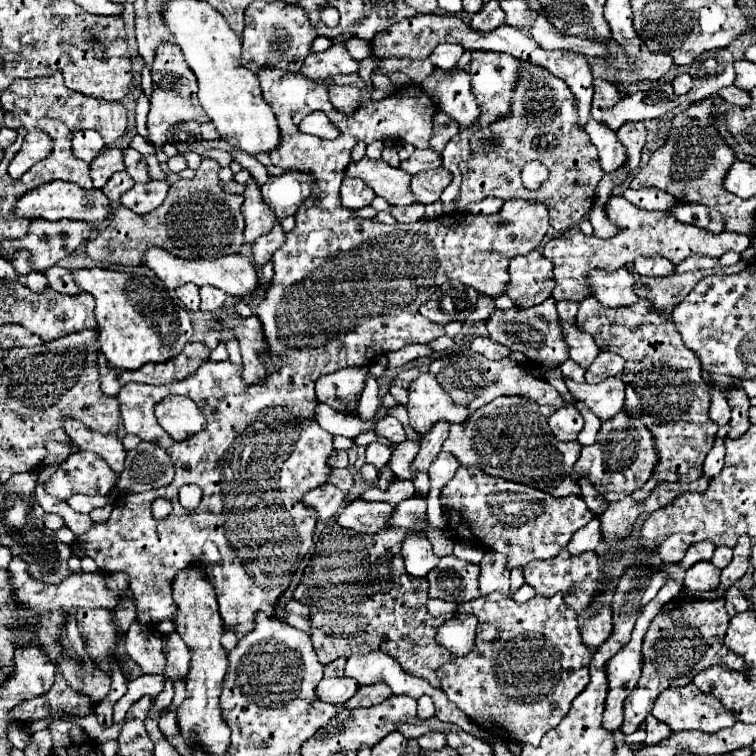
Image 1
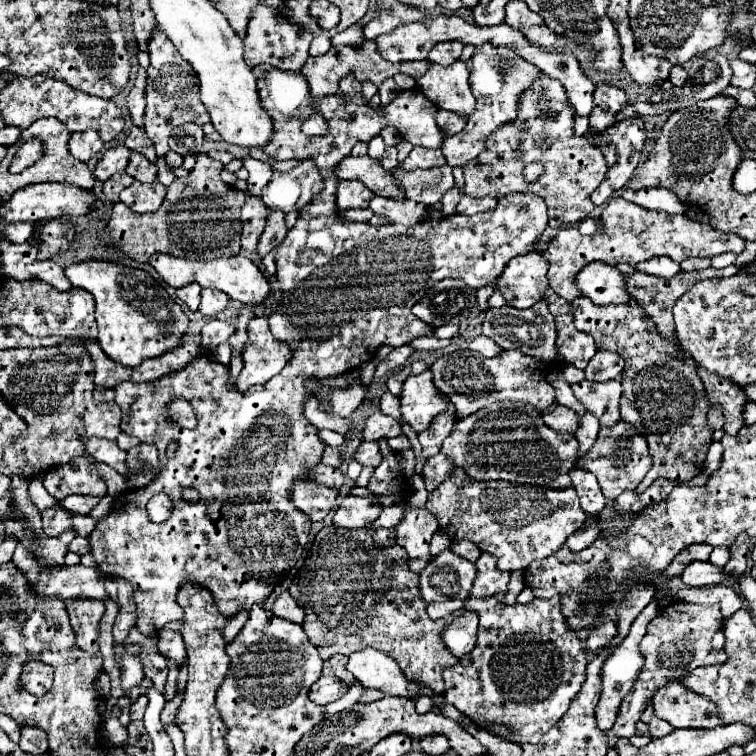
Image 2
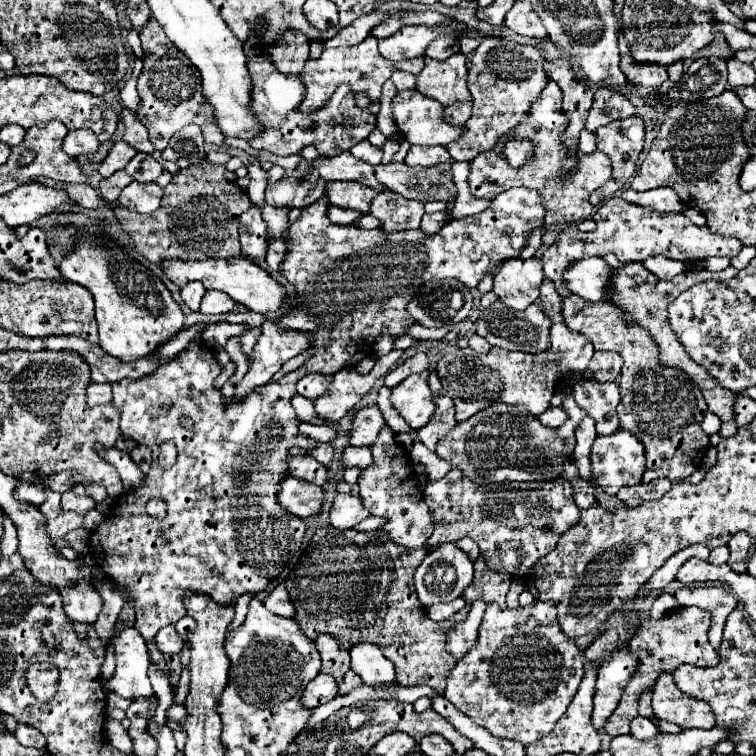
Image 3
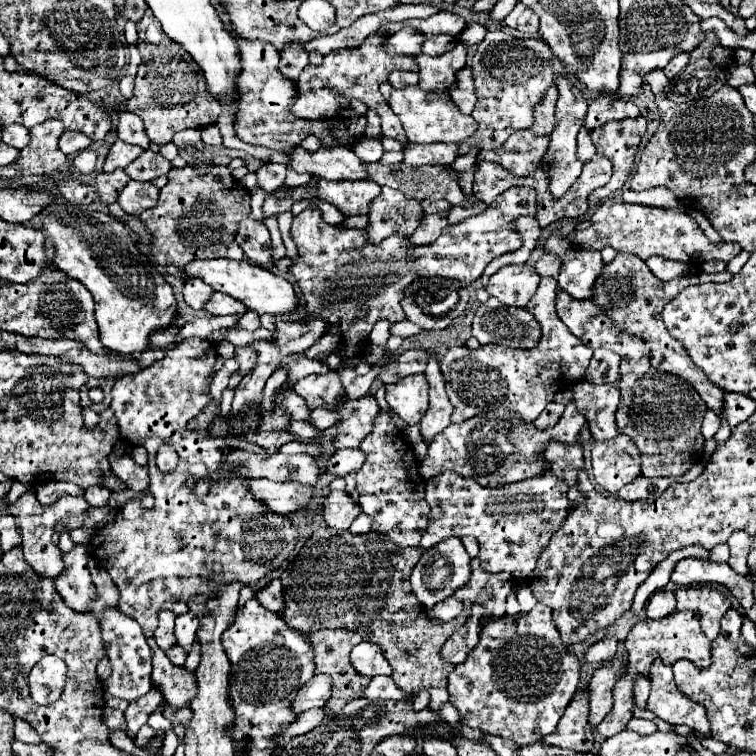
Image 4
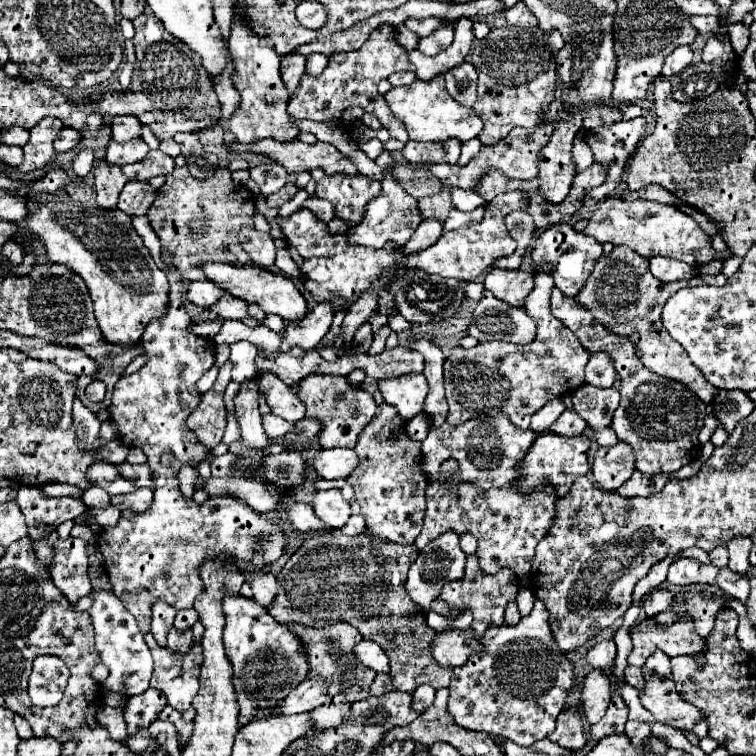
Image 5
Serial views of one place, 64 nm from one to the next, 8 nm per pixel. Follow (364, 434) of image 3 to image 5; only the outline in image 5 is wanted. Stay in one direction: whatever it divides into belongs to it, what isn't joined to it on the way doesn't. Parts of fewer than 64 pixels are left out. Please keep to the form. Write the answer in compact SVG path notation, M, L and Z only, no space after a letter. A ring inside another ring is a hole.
M310 374L306 376L300 384L298 397L306 406L306 416L316 416L318 420L324 422L324 430L320 432L322 448L354 448L358 434L366 428L366 424L372 420L372 416L376 412L376 402L374 402L372 394L366 390L354 390L346 382L346 378L339 375Z

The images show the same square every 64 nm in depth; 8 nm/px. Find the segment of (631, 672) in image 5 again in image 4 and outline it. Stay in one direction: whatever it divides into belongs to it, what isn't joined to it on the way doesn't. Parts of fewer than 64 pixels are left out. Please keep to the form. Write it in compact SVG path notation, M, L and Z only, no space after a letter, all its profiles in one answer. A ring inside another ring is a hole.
M636 680L634 682L634 698L636 698L636 706L640 710L646 710L646 702L650 696L650 680Z

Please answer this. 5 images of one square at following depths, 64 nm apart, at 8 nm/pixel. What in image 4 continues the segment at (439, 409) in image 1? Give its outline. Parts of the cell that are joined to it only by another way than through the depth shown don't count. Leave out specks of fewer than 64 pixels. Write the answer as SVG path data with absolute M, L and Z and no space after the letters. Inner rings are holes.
M412 374L398 384L386 386L386 398L390 408L406 420L410 426L420 424L428 410L428 382L424 374Z

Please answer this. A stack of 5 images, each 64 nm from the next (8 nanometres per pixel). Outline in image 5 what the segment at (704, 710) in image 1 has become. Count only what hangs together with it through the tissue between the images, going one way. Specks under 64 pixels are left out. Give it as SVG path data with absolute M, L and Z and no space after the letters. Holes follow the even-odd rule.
M660 650L654 652L644 668L644 678L646 678L646 688L640 692L640 702L646 710L650 710L654 714L654 718L658 722L664 722L664 724L670 724L678 730L682 728L688 728L692 730L698 738L704 738L708 734L708 726L706 726L706 718L702 714L702 710L698 710L696 706L692 706L690 702L686 702L676 690L674 690L674 680L672 680L672 670L670 670L670 658L666 654L662 654Z

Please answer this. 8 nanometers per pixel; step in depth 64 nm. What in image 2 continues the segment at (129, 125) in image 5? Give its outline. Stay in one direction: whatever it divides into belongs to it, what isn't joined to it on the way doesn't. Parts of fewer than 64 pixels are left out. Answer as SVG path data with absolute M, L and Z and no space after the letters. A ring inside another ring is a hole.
M134 126L124 144L126 144L128 148L132 148L132 150L144 154L148 160L152 160L152 164L156 162L156 150L154 150L152 142L146 138L146 132L144 132L144 130L140 130L140 128Z

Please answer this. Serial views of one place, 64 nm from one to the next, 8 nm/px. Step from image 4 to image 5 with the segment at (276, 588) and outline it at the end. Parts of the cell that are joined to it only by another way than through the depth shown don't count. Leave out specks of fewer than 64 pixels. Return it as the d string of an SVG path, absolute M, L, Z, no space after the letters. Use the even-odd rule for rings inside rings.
M264 572L248 574L248 584L254 590L256 602L260 602L266 608L272 606L276 592L278 592L278 580L274 574L264 574Z

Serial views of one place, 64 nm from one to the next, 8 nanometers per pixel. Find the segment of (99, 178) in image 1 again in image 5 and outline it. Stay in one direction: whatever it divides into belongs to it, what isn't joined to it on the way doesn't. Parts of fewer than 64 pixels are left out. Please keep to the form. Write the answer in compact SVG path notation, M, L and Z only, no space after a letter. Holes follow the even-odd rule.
M138 138L138 140L130 140L130 142L110 142L108 144L108 154L106 154L106 164L108 166L124 166L124 164L132 164L132 162L138 162L142 158L146 158L148 154L148 144Z

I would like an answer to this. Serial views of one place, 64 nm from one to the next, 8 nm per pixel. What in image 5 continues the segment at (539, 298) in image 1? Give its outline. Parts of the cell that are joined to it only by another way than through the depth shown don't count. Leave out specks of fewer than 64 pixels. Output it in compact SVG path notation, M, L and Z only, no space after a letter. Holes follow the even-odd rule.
M494 268L486 274L484 288L490 290L496 298L500 298L512 306L524 306L526 296L534 288L534 274L526 272L526 270Z

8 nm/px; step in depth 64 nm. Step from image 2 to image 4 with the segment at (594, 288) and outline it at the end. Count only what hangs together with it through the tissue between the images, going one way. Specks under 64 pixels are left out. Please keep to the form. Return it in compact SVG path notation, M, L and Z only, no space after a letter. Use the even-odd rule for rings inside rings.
M552 234L546 240L544 252L562 258L562 270L558 276L560 290L578 300L590 300L594 296L594 282L604 270L604 260L598 250L576 250L564 236Z

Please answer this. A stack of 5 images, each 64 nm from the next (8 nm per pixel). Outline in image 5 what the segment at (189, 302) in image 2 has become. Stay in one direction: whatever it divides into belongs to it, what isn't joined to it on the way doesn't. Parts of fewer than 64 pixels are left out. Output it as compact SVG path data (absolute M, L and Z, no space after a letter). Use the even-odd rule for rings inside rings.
M198 280L198 282L190 282L190 284L188 284L186 298L188 298L194 306L210 308L210 306L220 298L220 294L224 294L224 290L220 290L216 284L206 282L206 280Z

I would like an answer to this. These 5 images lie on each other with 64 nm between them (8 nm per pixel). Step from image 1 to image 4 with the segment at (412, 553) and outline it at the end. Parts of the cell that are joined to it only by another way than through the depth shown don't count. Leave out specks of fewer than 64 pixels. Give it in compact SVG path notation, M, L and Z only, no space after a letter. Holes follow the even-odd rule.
M380 412L374 430L360 448L366 452L364 466L356 472L358 504L374 520L374 532L388 536L398 546L418 546L428 526L428 504L424 500L426 482L418 474L416 458L402 432L392 424L390 414Z

